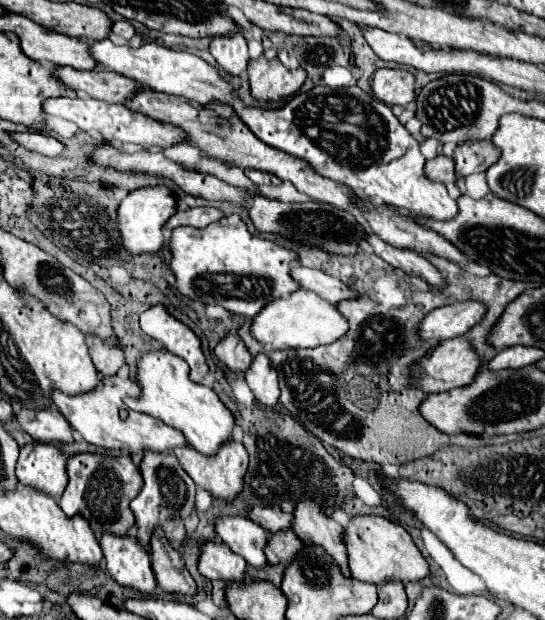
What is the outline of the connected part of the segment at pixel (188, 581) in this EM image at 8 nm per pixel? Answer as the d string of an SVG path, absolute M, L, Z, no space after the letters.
M162 528L154 530L154 536L150 540L152 546L152 570L156 574L158 586L166 590L168 594L180 594L180 596L196 596L198 586L194 578L188 574L186 566L180 560L180 554L170 546L166 540Z

